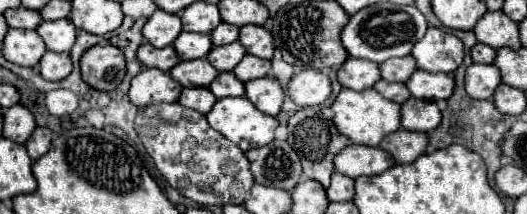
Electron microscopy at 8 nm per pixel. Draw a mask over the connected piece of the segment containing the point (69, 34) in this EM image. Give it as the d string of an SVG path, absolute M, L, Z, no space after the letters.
M71 19L43 21L37 27L37 33L43 37L47 49L57 51L57 53L69 53L77 37L77 27L73 25Z

